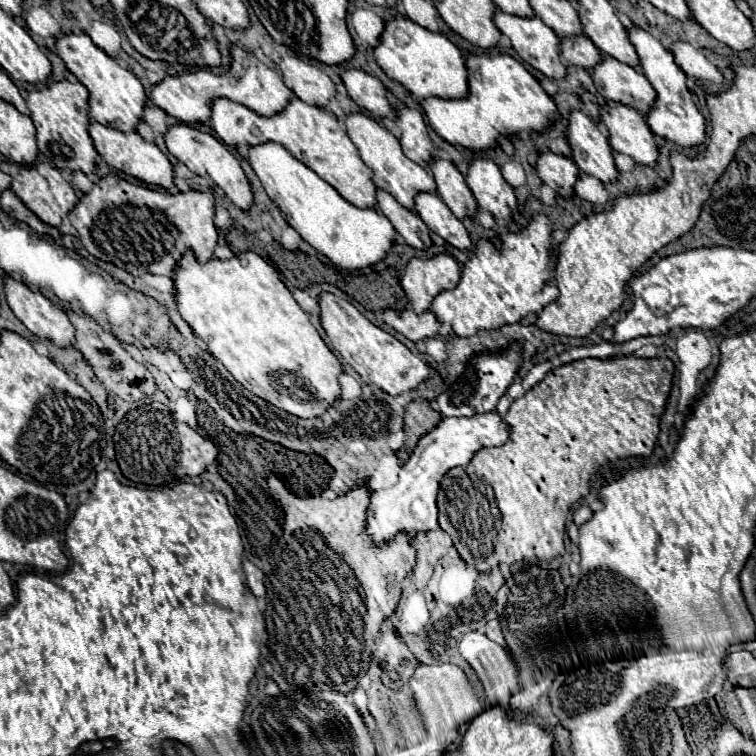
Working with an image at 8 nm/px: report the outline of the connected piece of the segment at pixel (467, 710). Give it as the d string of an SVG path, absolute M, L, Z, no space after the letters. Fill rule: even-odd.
M420 664L410 680L410 688L414 692L414 700L416 700L418 712L422 714L426 732L430 736L440 736L448 730L460 728L462 724L468 724L470 720L474 720L474 716L478 716L484 710L470 682L466 680L466 674L456 664L434 664L434 666Z

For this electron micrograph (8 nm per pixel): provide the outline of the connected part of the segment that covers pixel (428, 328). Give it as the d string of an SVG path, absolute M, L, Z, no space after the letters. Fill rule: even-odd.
M406 308L402 312L394 312L394 310L386 310L382 320L392 326L396 332L404 334L408 340L412 342L420 342L424 338L436 336L440 322L436 320L436 316L428 310L424 314L416 314L414 310Z

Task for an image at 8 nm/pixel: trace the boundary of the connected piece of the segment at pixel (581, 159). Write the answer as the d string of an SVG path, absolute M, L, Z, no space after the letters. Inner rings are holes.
M572 112L568 120L568 144L574 152L574 164L588 176L604 184L618 180L618 170L612 156L612 146L600 124L592 122L582 112Z

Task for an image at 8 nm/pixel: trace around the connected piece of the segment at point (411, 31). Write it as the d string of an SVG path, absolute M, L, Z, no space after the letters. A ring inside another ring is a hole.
M398 16L386 24L380 44L374 48L374 56L378 66L392 80L398 80L406 90L410 90L416 100L426 100L430 96L438 96L444 100L460 100L468 92L468 68L462 52L444 34L430 32L412 22L410 18ZM396 30L402 30L410 38L408 44L400 44L396 40Z

